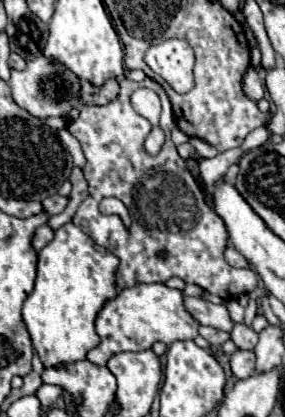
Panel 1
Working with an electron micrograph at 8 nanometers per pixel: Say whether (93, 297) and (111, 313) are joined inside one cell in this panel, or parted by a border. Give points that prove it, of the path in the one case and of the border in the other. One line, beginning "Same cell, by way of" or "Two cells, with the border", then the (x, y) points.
Two cells, with the border (86, 360), (87, 353), (101, 342), (101, 338), (97, 335), (96, 330), (97, 315), (107, 301), (112, 301), (117, 297), (119, 289)

